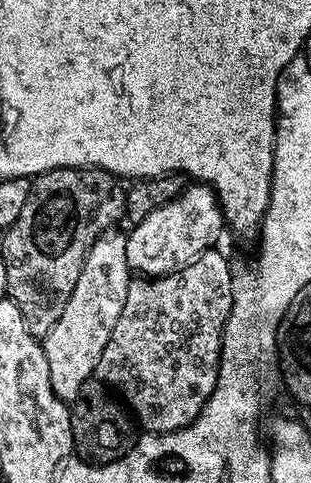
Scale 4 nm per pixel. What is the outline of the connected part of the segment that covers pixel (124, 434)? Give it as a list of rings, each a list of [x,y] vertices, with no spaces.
[[[98,378],[87,380],[85,386],[81,386],[81,394],[77,394],[77,398],[70,401],[69,407],[71,409],[73,448],[78,459],[88,461],[96,466],[112,464],[114,460],[119,460],[131,451],[133,443],[132,417],[128,415],[124,405],[112,395],[102,380]]]

